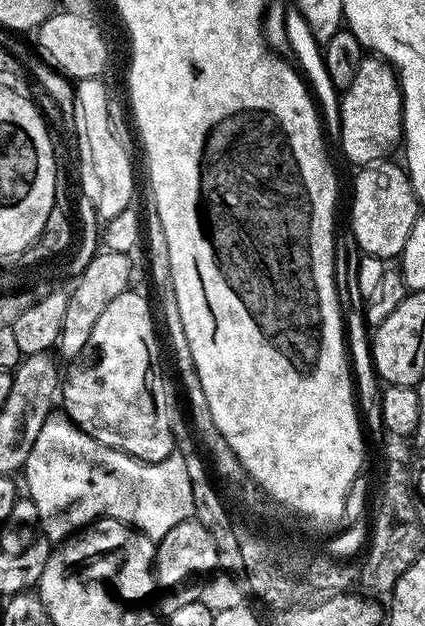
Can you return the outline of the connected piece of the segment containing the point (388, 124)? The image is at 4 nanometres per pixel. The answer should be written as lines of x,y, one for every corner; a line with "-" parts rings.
375,54
365,55
358,66
358,74
354,74
354,82
350,82
348,88
343,89
342,95
339,97
339,114
340,114
340,132
338,141
340,141
340,148
344,151
344,156
350,163
356,164
355,166
363,166
365,164
377,164
379,160
391,157
392,151
397,151
398,145
402,140
402,133
404,130
404,95
400,93
400,82
396,78
395,71
385,61
381,60

